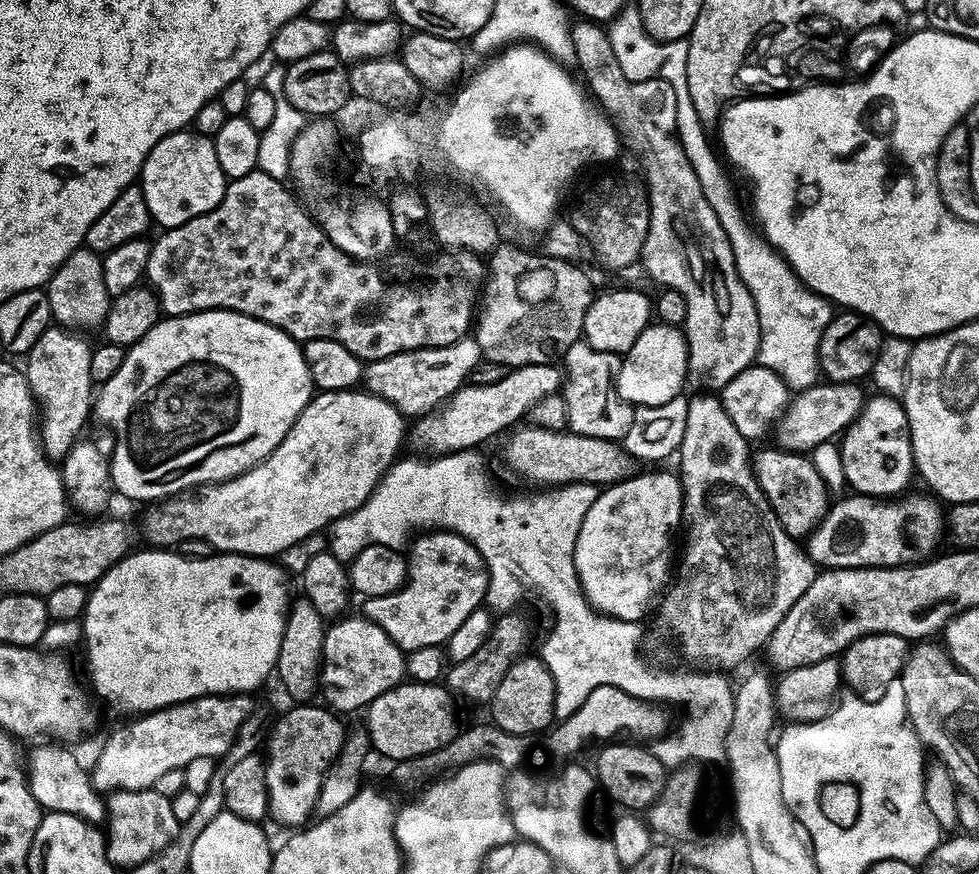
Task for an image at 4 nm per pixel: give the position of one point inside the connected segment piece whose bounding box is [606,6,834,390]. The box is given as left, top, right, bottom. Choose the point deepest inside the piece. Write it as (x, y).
(792, 317)

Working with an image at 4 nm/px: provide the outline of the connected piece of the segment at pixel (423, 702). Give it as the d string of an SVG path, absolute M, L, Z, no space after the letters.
M401 682L386 690L366 708L368 736L373 749L389 762L414 759L446 746L458 733L453 693L443 683L417 684Z

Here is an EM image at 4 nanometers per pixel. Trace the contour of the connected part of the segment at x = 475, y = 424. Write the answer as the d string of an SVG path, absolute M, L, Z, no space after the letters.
M555 363L527 364L503 373L489 384L472 384L459 388L449 396L439 408L419 417L410 428L410 442L417 448L417 453L429 457L447 456L450 452L466 452L479 449L483 440L496 436L499 432L507 433L513 426L519 425L520 419L527 417L533 405L544 396L559 393L562 388L562 372Z

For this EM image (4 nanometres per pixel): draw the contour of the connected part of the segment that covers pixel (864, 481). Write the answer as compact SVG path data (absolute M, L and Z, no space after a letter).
M876 394L876 397L865 399L864 407L860 409L855 420L849 428L844 429L840 444L840 468L848 479L853 493L861 496L874 496L877 498L895 498L905 491L904 488L914 480L914 465L912 462L912 443L908 419L904 413L904 405L897 397Z

